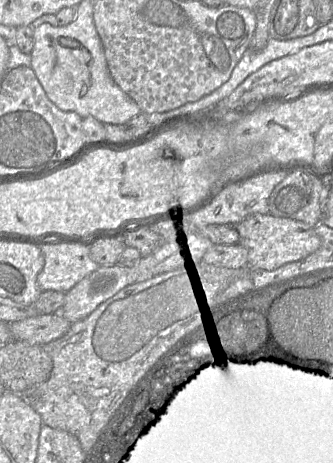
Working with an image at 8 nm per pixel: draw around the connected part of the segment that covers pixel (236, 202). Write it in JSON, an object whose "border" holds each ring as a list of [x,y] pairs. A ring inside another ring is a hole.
{"border":[[[269,169],[269,170],[265,170],[265,171],[261,171],[259,173],[256,173],[244,180],[241,180],[241,181],[238,181],[238,182],[233,182],[233,183],[230,183],[230,184],[227,184],[226,186],[224,186],[203,208],[202,212],[193,217],[193,222],[194,224],[198,227],[198,235],[199,235],[199,227],[204,227],[206,225],[209,225],[209,224],[225,224],[225,225],[231,225],[231,226],[236,226],[237,224],[239,224],[242,220],[244,220],[248,215],[250,214],[255,214],[255,213],[259,213],[259,214],[262,214],[262,215],[266,215],[266,214],[269,214],[269,197],[272,193],[272,191],[274,190],[274,188],[279,184],[281,183],[286,177],[287,175],[289,174],[289,172],[283,172],[283,171],[280,171],[279,169],[273,171],[272,169]]]}

